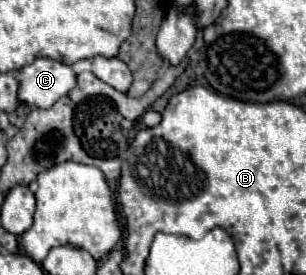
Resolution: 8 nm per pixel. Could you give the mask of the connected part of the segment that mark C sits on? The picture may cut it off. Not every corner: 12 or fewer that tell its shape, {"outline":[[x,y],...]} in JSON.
{"outline":[[36,58],[20,70],[20,102],[50,108],[76,86],[72,66]]}

